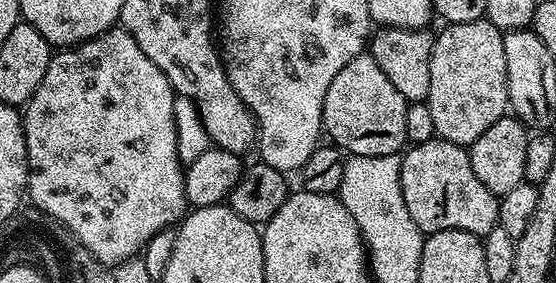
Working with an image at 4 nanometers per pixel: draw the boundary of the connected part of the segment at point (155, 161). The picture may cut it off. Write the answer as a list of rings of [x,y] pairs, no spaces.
[[[114,26],[91,40],[56,51],[51,57],[49,66],[45,69],[45,78],[41,78],[41,86],[37,86],[33,98],[28,100],[22,109],[25,150],[27,151],[26,195],[45,215],[52,216],[56,220],[54,222],[56,225],[72,232],[83,243],[85,250],[89,250],[89,254],[93,254],[105,265],[114,266],[123,260],[138,257],[153,238],[153,234],[178,225],[189,211],[183,181],[185,165],[179,159],[177,150],[176,95],[175,87],[171,85],[169,78],[165,78],[165,74],[157,70],[157,65],[146,56],[141,46],[133,42],[131,35],[122,26]]]

